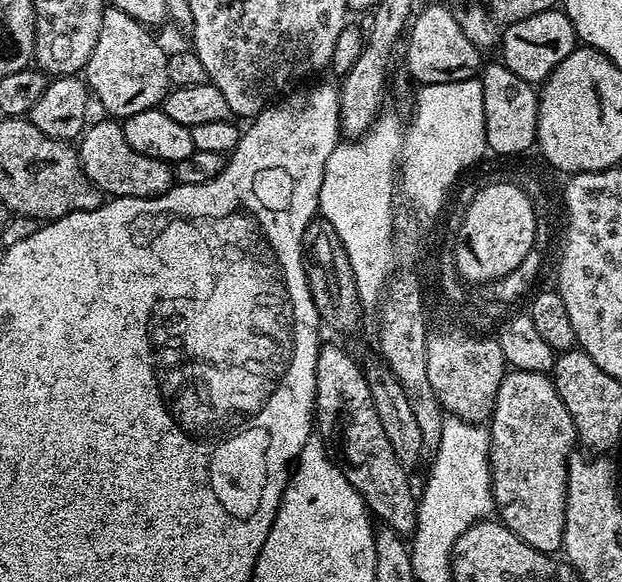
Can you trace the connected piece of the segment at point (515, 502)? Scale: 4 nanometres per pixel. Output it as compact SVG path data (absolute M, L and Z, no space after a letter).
M507 370L488 430L490 488L497 518L532 549L557 552L566 528L566 464L576 447L576 432L553 378L541 371Z

